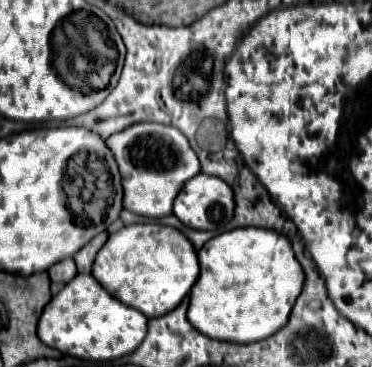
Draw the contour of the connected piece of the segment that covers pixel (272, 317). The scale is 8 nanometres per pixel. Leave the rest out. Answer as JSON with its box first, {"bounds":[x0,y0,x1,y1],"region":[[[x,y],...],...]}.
{"bounds":[188,227,304,343],"region":[[[260,227],[232,229],[212,237],[198,251],[198,259],[200,259],[200,277],[190,291],[190,305],[188,305],[188,321],[196,331],[218,341],[252,343],[274,335],[278,329],[286,325],[292,305],[302,289],[304,271],[294,257],[290,241],[284,235]]]}

